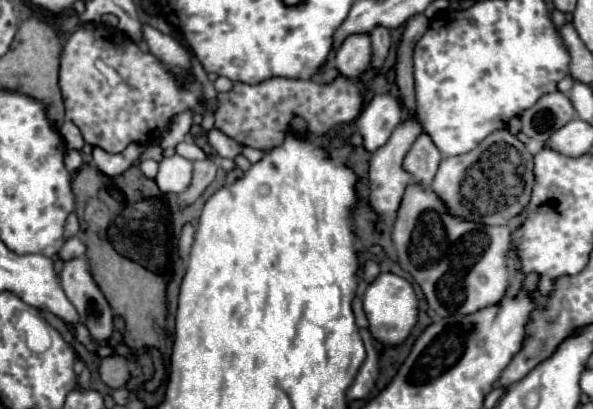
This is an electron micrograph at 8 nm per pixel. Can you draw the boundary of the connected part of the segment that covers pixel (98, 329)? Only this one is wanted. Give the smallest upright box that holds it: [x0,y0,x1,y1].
[61,260,113,344]

